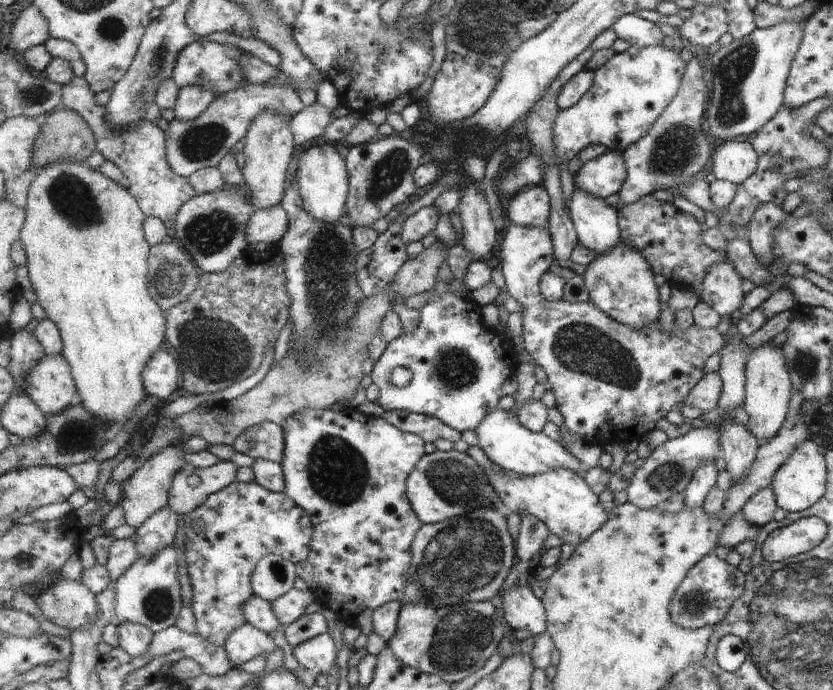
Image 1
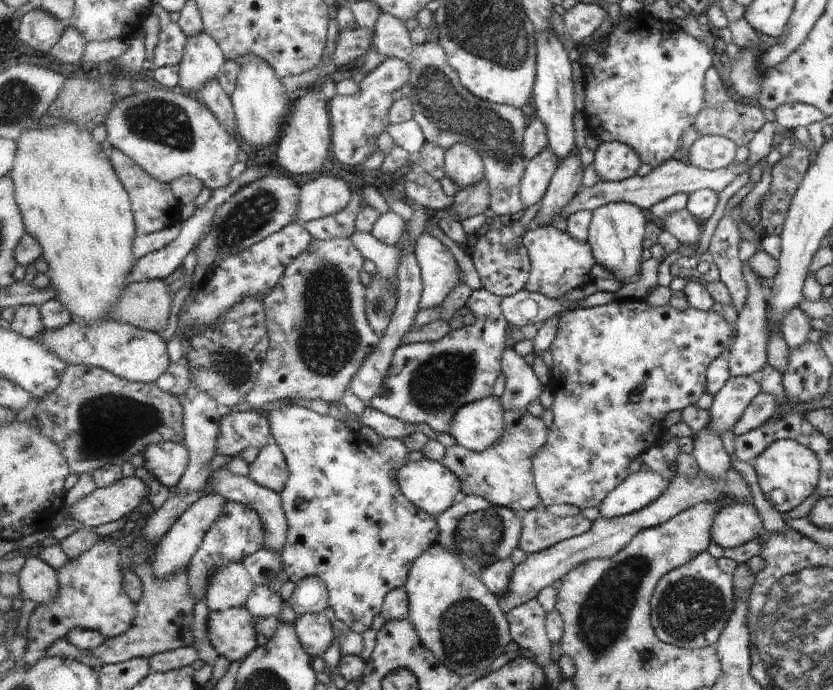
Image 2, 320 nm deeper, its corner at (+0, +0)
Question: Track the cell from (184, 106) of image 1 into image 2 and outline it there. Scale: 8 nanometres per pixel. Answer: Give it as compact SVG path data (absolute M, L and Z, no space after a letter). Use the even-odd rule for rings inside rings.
M207 32L187 37L186 56L180 64L180 86L199 94L222 72L228 58L222 46Z

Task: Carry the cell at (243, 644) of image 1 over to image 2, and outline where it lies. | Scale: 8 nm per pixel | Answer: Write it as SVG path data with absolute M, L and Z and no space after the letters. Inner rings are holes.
M247 607L210 610L208 631L210 643L230 662L247 658L258 647L255 617Z

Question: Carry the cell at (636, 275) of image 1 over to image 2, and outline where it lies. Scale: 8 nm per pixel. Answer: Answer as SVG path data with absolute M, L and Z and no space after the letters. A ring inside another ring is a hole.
M625 201L609 203L593 211L588 243L598 264L611 271L620 284L625 284L627 278L639 274L641 270L641 262L647 255L644 241L649 218L648 213L641 207Z

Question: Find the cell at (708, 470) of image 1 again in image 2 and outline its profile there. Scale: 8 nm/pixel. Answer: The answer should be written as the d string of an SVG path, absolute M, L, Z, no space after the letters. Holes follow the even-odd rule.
M752 376L731 377L714 396L713 405L709 410L711 420L707 425L718 433L727 428L733 430L759 391L759 383Z

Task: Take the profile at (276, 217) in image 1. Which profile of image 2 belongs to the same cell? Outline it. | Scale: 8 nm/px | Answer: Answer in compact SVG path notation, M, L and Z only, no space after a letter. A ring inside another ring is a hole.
M329 173L302 186L298 220L303 223L339 214L351 202L353 187L343 178Z

